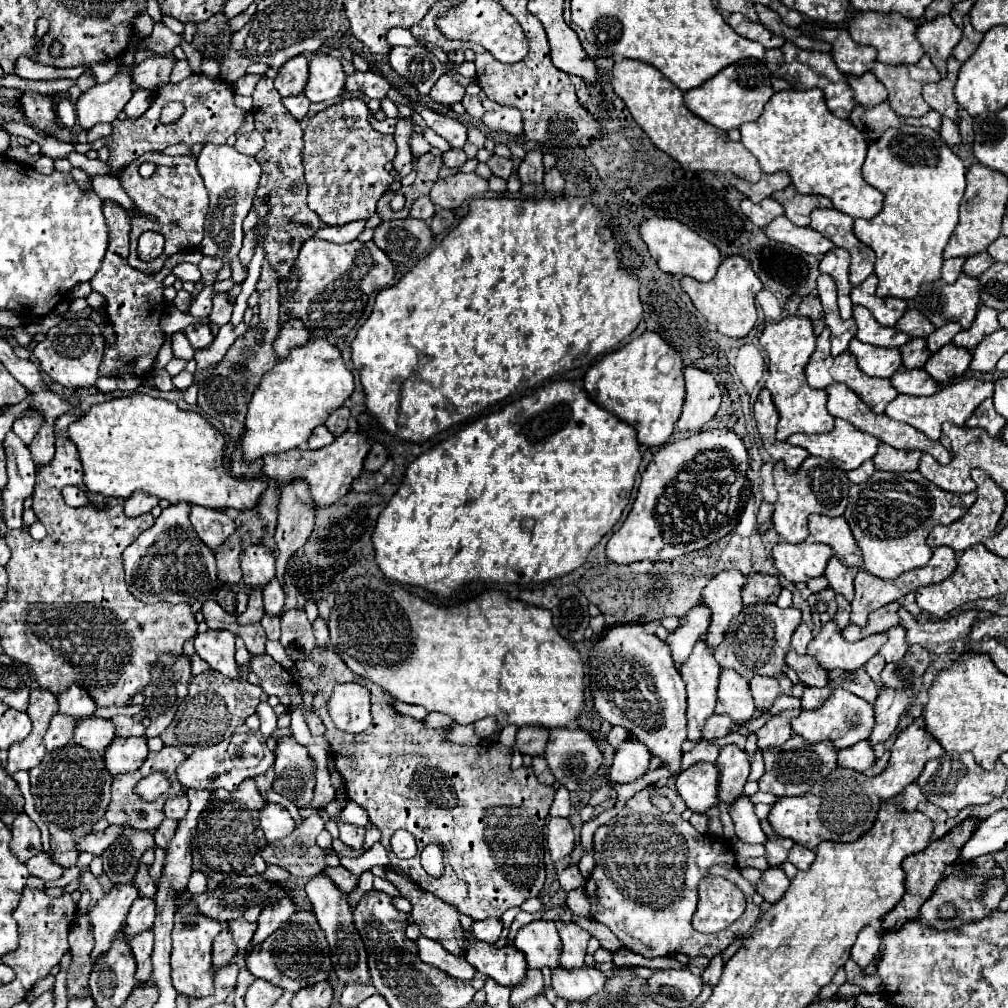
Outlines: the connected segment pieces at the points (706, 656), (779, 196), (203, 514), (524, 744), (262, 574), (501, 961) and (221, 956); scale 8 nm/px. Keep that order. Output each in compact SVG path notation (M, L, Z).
M705 637L695 643L679 673L687 685L687 739L699 741L703 721L715 709L715 685L719 683L721 673Z
M793 185L787 189L771 195L775 201L779 201L785 207L785 217L793 221L795 225L809 225L809 215L817 207L831 207L831 201L827 197L819 195L801 195L795 191Z
M191 505L189 519L199 539L211 549L219 547L235 531L235 523L223 511Z
M525 725L517 733L517 749L525 755L539 757L543 755L543 749L547 745L547 729L541 725Z
M251 545L241 557L243 583L253 589L257 585L267 585L275 577L275 557L265 545Z
M465 931L463 937L465 937L463 955L477 971L489 975L491 979L505 987L509 987L509 983L517 985L525 979L527 961L515 945L497 947L493 943L479 941L471 931Z
M223 927L223 931L219 933L219 937L215 939L215 945L213 945L213 963L215 963L215 967L227 965L235 955L237 955L237 947L235 947L233 935L227 927Z

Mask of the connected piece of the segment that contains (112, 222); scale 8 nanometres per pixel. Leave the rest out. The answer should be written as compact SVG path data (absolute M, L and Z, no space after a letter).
M103 201L103 213L107 219L107 225L111 229L111 245L107 247L107 253L101 261L99 273L91 279L93 291L105 297L105 311L107 319L115 333L115 343L105 347L103 363L99 365L99 375L105 377L147 377L153 371L153 363L157 359L157 353L165 341L163 329L161 329L161 315L167 311L167 303L163 299L163 279L171 273L173 265L189 261L199 263L201 253L199 251L181 251L167 259L161 273L155 275L143 275L131 267L127 267L127 253L129 253L129 231L131 231L131 217L129 213L117 203L117 201Z

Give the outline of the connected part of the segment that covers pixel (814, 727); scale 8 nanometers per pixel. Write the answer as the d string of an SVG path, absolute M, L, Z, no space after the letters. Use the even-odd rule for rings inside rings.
M835 689L831 691L829 699L817 707L817 709L803 709L795 721L791 721L793 733L801 735L809 743L821 743L821 741L831 741L835 749L845 749L851 747L863 739L869 739L873 731L875 719L873 719L873 705L859 699L857 695L845 691L845 689Z

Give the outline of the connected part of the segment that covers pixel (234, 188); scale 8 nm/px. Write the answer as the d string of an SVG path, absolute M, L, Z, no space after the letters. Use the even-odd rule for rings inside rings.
M207 143L197 157L197 169L205 179L205 187L209 191L209 211L205 217L205 235L199 245L199 251L207 257L215 257L223 263L229 263L231 281L241 285L247 279L247 265L243 265L239 259L243 241L241 223L253 207L253 195L261 177L261 167L255 161L255 157L243 155L235 147Z

